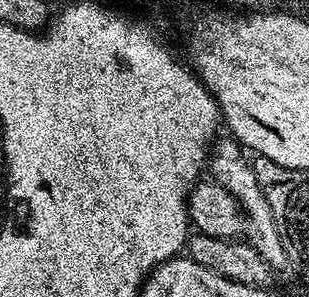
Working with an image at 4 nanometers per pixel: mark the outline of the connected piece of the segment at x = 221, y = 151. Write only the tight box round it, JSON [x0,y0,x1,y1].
[208,138,288,270]

